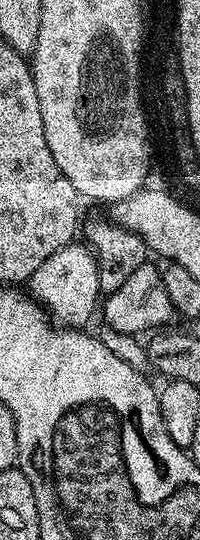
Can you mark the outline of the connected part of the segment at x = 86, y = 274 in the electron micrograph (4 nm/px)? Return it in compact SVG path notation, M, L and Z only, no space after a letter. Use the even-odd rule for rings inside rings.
M76 240L58 248L58 252L54 252L54 256L50 256L50 260L46 260L46 264L42 264L42 268L38 268L38 272L32 274L31 286L31 297L64 328L87 327L86 324L91 320L92 313L95 310L97 313L102 302L100 282L94 277L91 249Z

